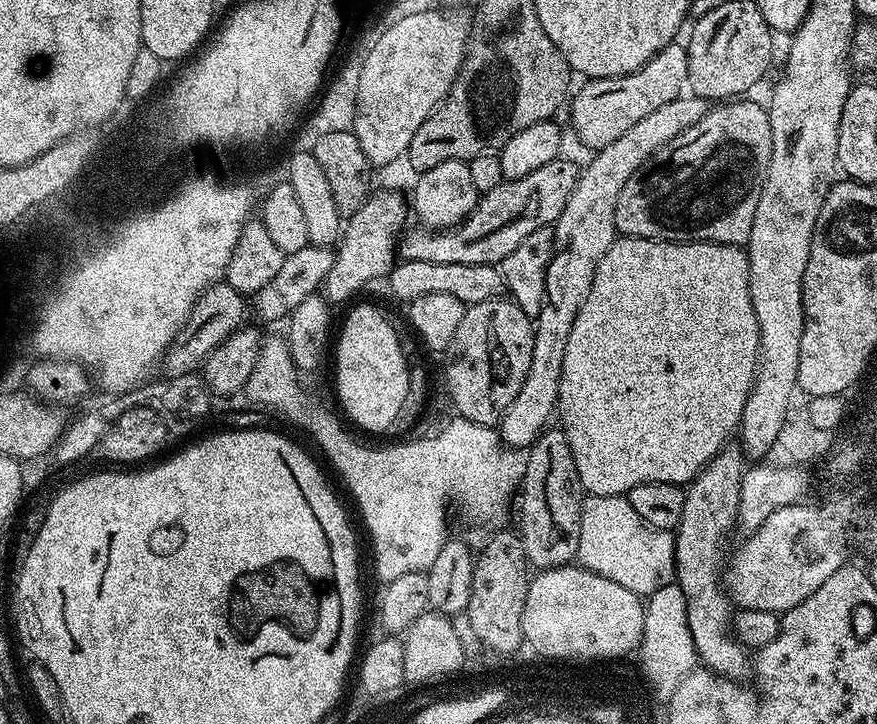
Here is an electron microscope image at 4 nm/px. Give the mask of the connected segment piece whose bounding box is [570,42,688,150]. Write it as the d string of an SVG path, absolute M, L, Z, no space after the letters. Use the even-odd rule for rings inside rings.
M680 42L668 44L658 54L654 54L654 58L646 62L646 66L630 74L607 76L601 80L592 78L584 82L580 89L577 87L570 100L571 131L593 150L610 146L610 142L622 138L622 134L626 134L630 126L635 126L639 120L646 118L646 114L666 106L666 102L674 102L674 98L685 91L687 82L687 47Z

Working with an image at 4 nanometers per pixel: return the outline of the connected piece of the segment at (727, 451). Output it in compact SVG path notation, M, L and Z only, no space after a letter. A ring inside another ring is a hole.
M725 446L703 472L687 485L680 525L674 529L676 544L675 583L680 584L688 607L690 634L699 663L709 672L739 681L749 675L750 656L734 635L734 605L722 583L726 567L728 535L737 527L740 484L746 471L746 457L739 447ZM745 463L745 464L744 464ZM728 548L728 549L727 549ZM724 551L725 556L724 556Z

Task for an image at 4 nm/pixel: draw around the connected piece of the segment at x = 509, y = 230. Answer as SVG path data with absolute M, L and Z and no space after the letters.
M557 158L554 162L546 162L546 166L538 166L538 170L526 174L526 178L505 179L494 186L494 190L483 193L472 213L453 228L433 230L423 226L409 227L400 238L399 259L499 265L506 254L516 249L529 234L534 234L534 230L555 225L562 210L566 210L566 202L570 202L570 194L579 176L580 168L574 162Z

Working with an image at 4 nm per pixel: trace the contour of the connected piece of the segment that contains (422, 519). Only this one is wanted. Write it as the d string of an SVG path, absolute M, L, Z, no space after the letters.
M455 418L437 436L425 440L408 440L405 444L388 444L385 448L370 448L363 443L356 448L356 460L340 460L339 479L344 479L346 487L352 491L360 516L368 527L372 539L372 552L376 555L376 576L380 582L399 578L402 574L422 572L438 558L438 550L449 539L448 499L453 496L464 507L464 512L472 520L484 524L496 520L508 504L508 495L517 491L524 478L523 451L509 448L501 440L495 427L475 424L463 418Z

